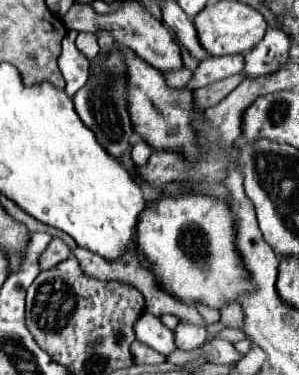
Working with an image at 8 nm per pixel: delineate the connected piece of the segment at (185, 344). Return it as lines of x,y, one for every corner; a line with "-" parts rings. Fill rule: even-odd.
178,325
174,333
176,333
176,345
184,351
200,347
200,337
206,337
206,329
198,325

